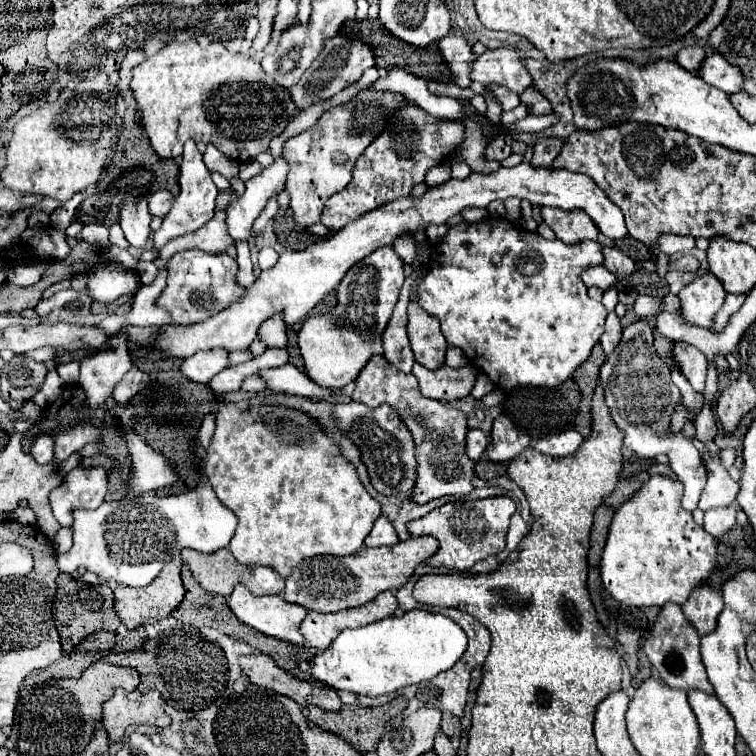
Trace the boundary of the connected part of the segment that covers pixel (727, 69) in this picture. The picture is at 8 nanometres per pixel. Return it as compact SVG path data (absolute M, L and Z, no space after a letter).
M709 53L703 59L697 75L705 83L709 83L711 87L717 87L717 89L721 89L725 93L737 93L743 87L741 85L741 81L743 81L741 71L737 67L729 65L725 61L725 57L719 57L719 53Z

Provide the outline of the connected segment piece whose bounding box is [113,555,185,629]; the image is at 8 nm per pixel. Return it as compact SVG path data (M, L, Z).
M175 555L175 557L171 557L171 561L165 563L161 573L157 575L157 579L149 587L133 589L133 587L121 585L113 591L115 613L119 615L121 623L127 629L137 629L137 627L147 625L147 623L157 623L157 621L161 621L161 619L171 615L175 605L179 605L183 595L185 595L185 589L183 589L183 583L181 583L181 575L179 575L181 573L181 565L183 565L181 557Z

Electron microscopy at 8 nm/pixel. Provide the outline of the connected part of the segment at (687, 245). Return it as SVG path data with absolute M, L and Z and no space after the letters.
M659 235L659 241L657 241L657 249L665 255L675 255L675 253L681 253L681 251L689 251L695 247L695 239L693 237L681 237L681 235Z

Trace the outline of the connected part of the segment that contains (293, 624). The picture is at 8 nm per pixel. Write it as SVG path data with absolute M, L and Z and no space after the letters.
M237 585L229 597L229 607L231 611L237 615L239 621L243 621L245 625L269 635L269 637L277 637L283 641L291 641L295 645L303 645L303 635L299 633L299 625L303 621L303 617L307 615L307 609L301 605L293 605L287 603L281 595L271 595L271 597L257 597L253 595L245 585Z

